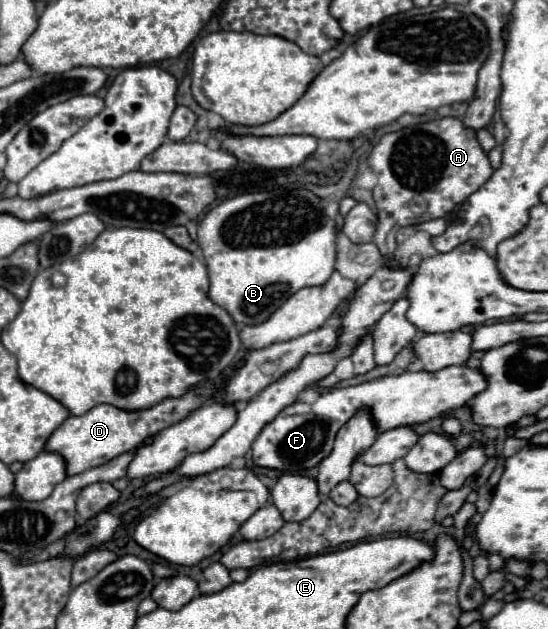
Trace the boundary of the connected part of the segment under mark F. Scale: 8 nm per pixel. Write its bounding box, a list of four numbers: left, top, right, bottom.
[253,366,487,472]

